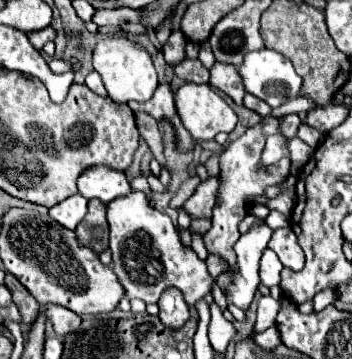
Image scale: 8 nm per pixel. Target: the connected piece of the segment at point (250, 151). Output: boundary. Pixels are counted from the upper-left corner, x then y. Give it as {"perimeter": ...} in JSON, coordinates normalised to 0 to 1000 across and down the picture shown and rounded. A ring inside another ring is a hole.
{"perimeter":[[[790,323],[744,329],[733,345],[705,357],[693,379],[653,396],[625,435],[625,535],[619,535],[619,557],[614,557],[602,591],[602,635],[580,652],[580,680],[585,680],[591,702],[614,702],[631,719],[642,719],[642,730],[653,735],[653,752],[665,763],[676,752],[676,730],[665,713],[665,680],[682,663],[676,638],[682,613],[693,613],[710,596],[710,574],[716,574],[710,552],[750,546],[761,518],[795,513],[824,485],[824,440],[801,440],[795,457],[778,457],[778,462],[756,462],[756,468],[739,462],[744,412],[756,401],[756,384],[773,373],[801,379],[795,340],[801,340],[801,329],[790,329]]]}

